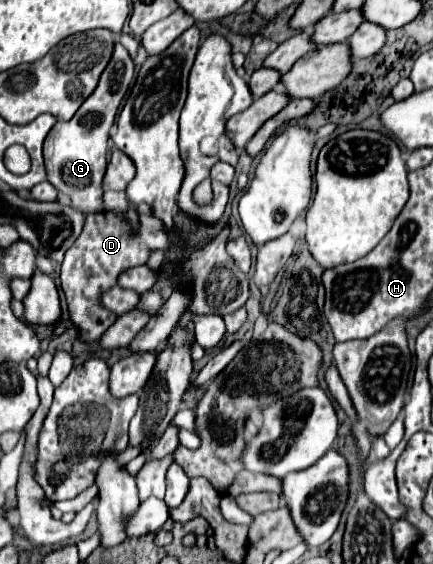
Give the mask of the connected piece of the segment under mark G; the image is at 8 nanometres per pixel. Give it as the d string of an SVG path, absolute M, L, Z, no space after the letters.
M114 36L114 52L108 68L102 72L96 90L86 98L78 112L68 122L56 122L44 140L44 162L48 182L62 194L70 196L72 204L84 214L102 210L102 178L106 174L106 152L108 152L108 130L114 124L118 106L128 90L134 74L134 62L128 50Z

